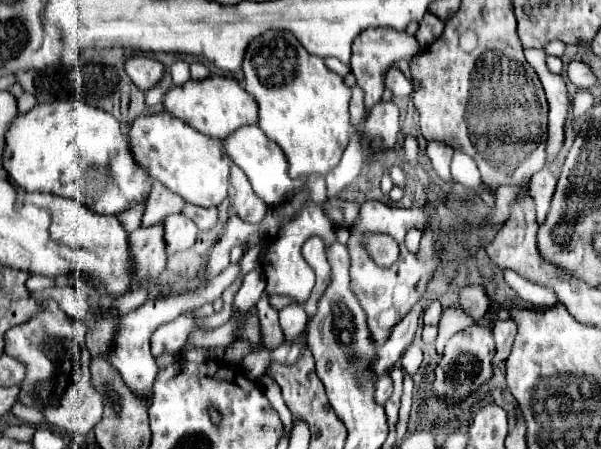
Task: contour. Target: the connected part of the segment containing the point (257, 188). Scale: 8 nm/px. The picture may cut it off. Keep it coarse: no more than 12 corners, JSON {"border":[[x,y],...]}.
{"border":[[258,125],[240,127],[224,147],[254,193],[288,203],[306,179],[288,175],[284,151]]}

